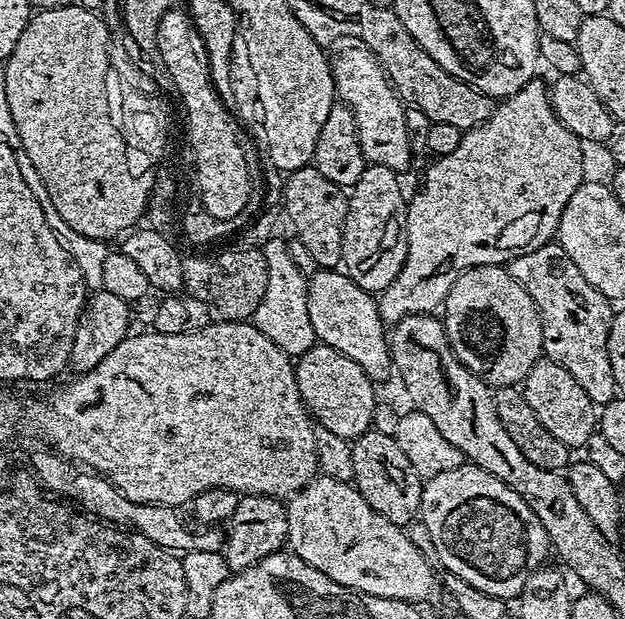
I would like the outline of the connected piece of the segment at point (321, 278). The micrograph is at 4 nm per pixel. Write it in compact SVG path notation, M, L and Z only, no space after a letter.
M320 270L314 272L307 281L307 297L309 322L313 322L318 343L336 348L338 352L345 354L345 358L353 358L353 362L357 362L357 366L365 370L372 382L380 382L387 375L392 375L389 332L372 293L361 290L357 282L349 279L346 271Z

